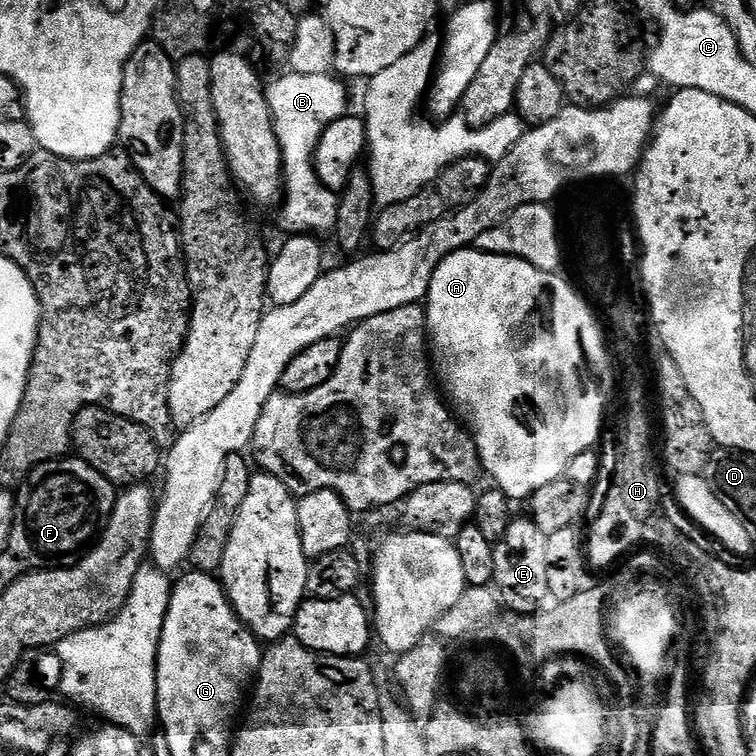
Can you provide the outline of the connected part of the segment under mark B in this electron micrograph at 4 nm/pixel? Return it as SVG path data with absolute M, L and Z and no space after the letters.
M289 71L287 75L278 77L266 88L268 109L284 163L282 203L279 205L280 224L288 234L332 234L335 233L338 222L340 197L318 178L316 147L324 128L333 124L339 116L345 115L348 92L332 74L323 76Z

